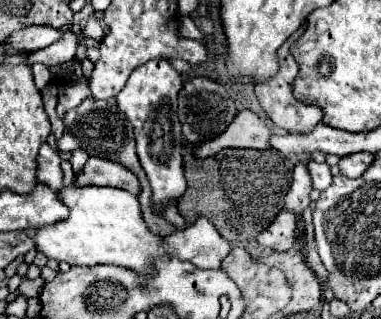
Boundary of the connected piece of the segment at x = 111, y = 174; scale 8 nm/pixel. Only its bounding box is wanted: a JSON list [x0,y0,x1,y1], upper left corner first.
[74,157,140,193]

